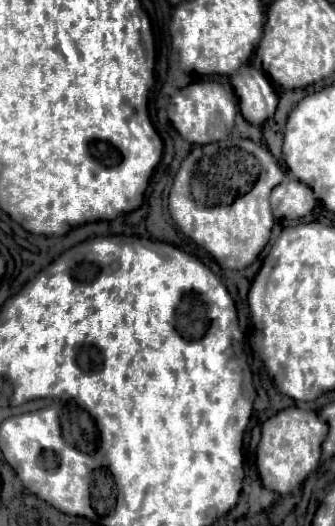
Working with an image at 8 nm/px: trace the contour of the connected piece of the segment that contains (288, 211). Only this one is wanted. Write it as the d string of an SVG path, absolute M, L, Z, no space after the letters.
M299 180L281 182L271 194L271 208L275 218L303 218L315 208L313 190Z

